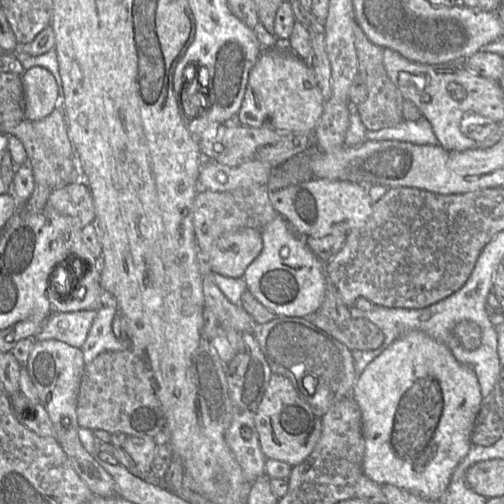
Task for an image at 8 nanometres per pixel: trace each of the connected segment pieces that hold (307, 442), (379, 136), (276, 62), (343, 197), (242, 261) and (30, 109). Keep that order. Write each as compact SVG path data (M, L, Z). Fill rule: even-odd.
M272 374L255 414L255 427L265 457L294 467L302 463L316 446L321 434L321 417L300 398L287 377Z
M421 116L416 121L403 120L395 127L381 130L368 130L368 140L383 141L394 140L410 142L417 145L438 145L438 138L430 122Z
M269 48L263 49L249 72L244 99L234 120L252 128L269 125L276 131L313 133L324 105L313 69L293 52Z
M311 179L269 193L273 208L303 237L322 238L327 235L349 233L363 226L373 213L369 190L357 183Z
M242 228L223 234L208 257L202 257L205 267L220 275L241 278L247 267L263 248L261 230Z
M34 66L21 76L25 109L24 117L34 122L48 116L56 108L58 95L54 76L44 67Z

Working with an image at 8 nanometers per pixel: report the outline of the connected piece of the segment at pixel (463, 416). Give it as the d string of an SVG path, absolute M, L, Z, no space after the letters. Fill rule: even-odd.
M411 330L390 344L365 367L355 383L352 397L359 405L362 413L362 432L365 439L363 475L379 485L390 484L415 493L425 499L438 500L446 491L455 468L467 455L472 444L472 430L483 401L478 379L473 369L458 362L446 345L436 341L422 331Z

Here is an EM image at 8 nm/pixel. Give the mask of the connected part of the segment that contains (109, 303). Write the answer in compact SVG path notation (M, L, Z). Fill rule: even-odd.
M107 296L104 305L97 310L87 338L80 348L85 365L91 363L103 352L131 349L130 339L120 341L113 332L112 323L118 312L118 306L112 296Z

